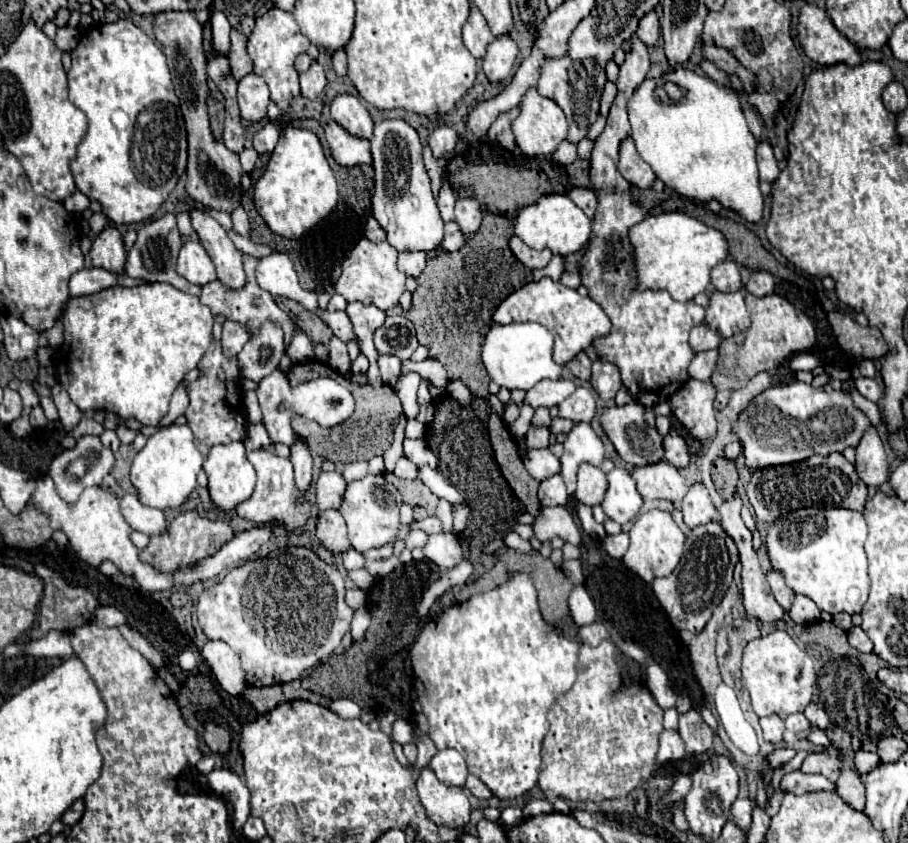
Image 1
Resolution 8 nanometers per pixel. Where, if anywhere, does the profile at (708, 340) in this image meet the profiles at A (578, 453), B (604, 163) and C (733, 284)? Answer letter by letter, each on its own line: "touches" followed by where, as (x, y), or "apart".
A: apart
B: touches (688, 338)
C: apart

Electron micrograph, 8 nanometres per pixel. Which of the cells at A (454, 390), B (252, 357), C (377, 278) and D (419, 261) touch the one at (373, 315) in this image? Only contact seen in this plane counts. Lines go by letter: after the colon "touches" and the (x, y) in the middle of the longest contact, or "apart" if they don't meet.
A: apart
B: apart
C: touches (368, 305)
D: apart

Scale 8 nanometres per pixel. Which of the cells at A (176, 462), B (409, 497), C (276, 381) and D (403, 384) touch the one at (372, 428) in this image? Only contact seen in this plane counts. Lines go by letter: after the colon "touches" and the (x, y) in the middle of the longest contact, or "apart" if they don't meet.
A: apart
B: apart
C: touches (337, 424)
D: touches (399, 398)

